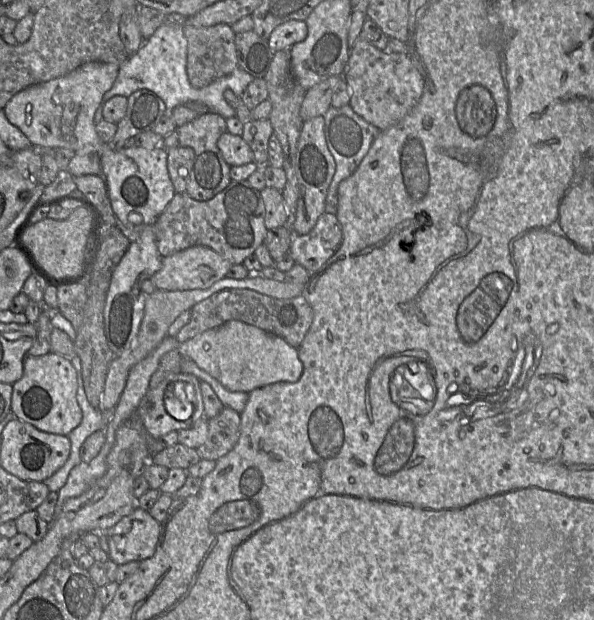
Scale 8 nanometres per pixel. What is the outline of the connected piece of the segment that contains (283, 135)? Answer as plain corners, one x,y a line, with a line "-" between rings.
288,49
274,52
269,69
263,78
267,84
269,93
268,100
272,105
268,120
273,127
274,134
281,144
284,154
282,169
285,171
287,178
286,185
281,191
287,212
287,221
284,226
293,230
297,207
296,151
300,132
304,124
304,120
300,116
300,108
307,90
303,88
292,75
291,55

